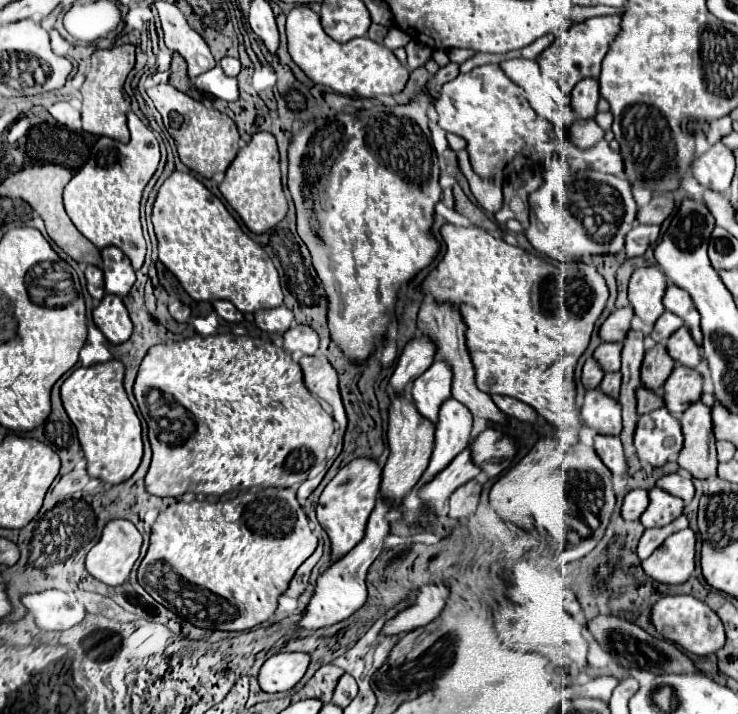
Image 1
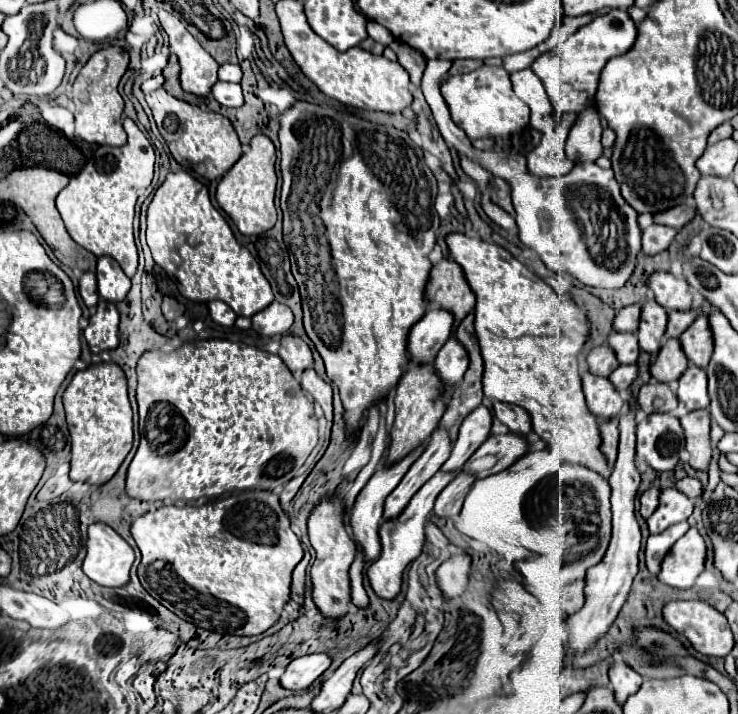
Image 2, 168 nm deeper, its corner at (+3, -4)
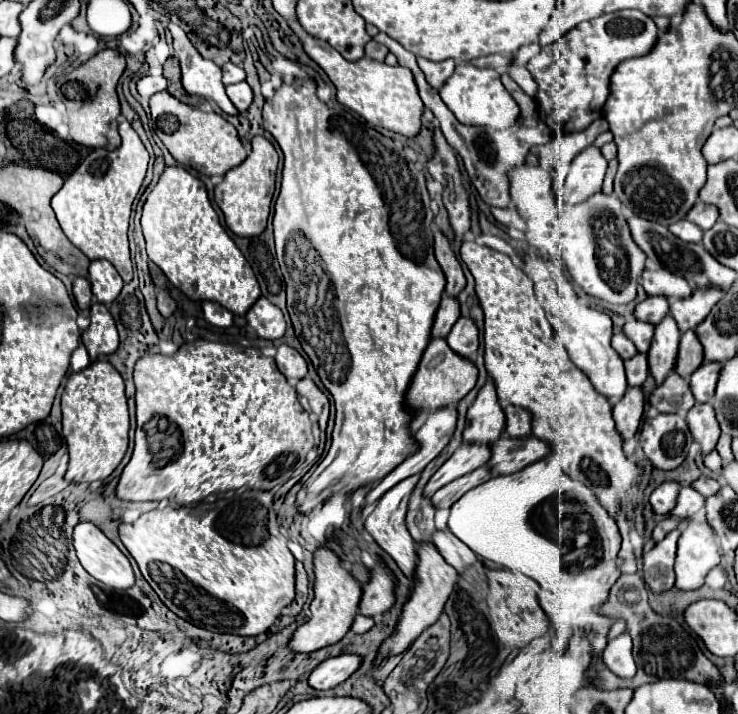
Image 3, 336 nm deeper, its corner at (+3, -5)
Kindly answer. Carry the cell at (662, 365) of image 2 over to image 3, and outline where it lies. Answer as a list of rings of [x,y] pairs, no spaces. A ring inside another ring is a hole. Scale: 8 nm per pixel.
[[[687,331],[681,335],[679,341],[679,353],[677,353],[677,361],[673,371],[677,375],[681,375],[683,379],[689,379],[689,375],[703,363],[703,353],[699,347],[699,341],[695,339],[693,331]]]

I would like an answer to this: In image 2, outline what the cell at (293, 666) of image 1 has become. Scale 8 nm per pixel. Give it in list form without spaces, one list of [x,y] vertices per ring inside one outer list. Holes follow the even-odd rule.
[[[307,654],[295,658],[287,666],[281,678],[281,686],[289,690],[307,690],[331,666],[331,662],[333,660],[327,654]]]

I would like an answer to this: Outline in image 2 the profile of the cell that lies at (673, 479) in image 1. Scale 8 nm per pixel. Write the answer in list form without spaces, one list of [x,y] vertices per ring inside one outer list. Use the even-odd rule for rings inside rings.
[[[683,478],[683,480],[679,480],[677,482],[677,488],[683,492],[683,494],[687,494],[691,500],[697,500],[699,496],[701,496],[701,490],[703,490],[703,486],[701,486],[701,482],[697,480],[697,478]]]

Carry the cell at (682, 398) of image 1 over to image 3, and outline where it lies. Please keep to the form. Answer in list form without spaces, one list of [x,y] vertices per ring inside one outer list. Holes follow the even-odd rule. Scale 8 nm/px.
[[[703,363],[689,379],[693,397],[697,403],[707,403],[715,393],[715,383],[719,375],[719,363]]]

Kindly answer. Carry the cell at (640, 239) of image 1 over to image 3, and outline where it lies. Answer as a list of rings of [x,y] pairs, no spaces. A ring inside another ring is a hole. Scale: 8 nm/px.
[[[685,219],[677,221],[675,225],[669,225],[669,231],[685,243],[701,243],[701,235],[703,235],[703,231],[697,225],[693,225]]]

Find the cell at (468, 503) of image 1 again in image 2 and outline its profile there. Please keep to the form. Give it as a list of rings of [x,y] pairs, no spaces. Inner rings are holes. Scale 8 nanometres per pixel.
[[[459,474],[455,480],[451,480],[443,490],[441,494],[437,496],[435,500],[435,506],[433,506],[433,512],[441,518],[451,518],[455,514],[459,514],[461,506],[463,506],[463,500],[467,496],[467,492],[471,490],[475,482],[475,476],[473,474]]]

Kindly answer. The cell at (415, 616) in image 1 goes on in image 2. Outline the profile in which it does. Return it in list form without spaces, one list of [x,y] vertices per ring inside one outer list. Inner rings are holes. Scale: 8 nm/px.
[[[467,552],[451,554],[437,570],[437,584],[443,590],[445,596],[455,598],[461,596],[467,580],[469,580],[469,568],[471,568],[471,556]]]

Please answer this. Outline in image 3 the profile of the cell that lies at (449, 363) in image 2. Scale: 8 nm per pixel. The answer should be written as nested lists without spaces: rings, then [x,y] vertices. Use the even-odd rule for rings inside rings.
[[[459,317],[455,327],[451,329],[451,335],[447,337],[447,345],[461,355],[463,359],[473,359],[473,353],[477,353],[479,347],[479,331],[475,323],[467,317]]]

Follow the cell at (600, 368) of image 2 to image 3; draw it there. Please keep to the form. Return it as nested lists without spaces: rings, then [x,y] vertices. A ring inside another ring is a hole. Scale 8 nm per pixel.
[[[613,335],[613,339],[611,339],[611,347],[619,353],[619,357],[625,361],[625,359],[631,359],[637,351],[635,351],[635,347],[633,347],[633,343],[625,337],[625,335]]]

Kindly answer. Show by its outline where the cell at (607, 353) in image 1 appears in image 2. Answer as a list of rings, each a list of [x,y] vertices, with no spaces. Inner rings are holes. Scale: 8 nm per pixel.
[[[613,332],[609,334],[609,346],[615,350],[617,358],[621,364],[633,364],[639,358],[639,344],[635,334],[623,334],[623,332]]]

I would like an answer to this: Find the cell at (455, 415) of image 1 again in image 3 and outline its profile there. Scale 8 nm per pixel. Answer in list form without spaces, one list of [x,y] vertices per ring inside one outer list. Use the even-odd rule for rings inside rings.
[[[411,475],[403,481],[399,481],[395,487],[391,487],[377,503],[375,511],[365,519],[365,529],[373,535],[373,539],[379,543],[379,547],[389,553],[395,563],[399,565],[399,569],[407,575],[407,577],[415,577],[415,567],[417,567],[417,553],[415,553],[415,541],[411,539],[407,527],[405,527],[405,513],[407,513],[407,503],[409,503],[409,495],[411,491],[417,487],[421,475]]]

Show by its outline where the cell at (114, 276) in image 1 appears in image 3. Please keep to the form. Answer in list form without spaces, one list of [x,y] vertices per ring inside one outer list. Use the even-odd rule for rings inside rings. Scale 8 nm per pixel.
[[[91,261],[89,265],[89,281],[91,281],[91,291],[97,297],[99,303],[113,303],[121,289],[123,289],[123,279],[117,273],[117,269],[105,261]]]

